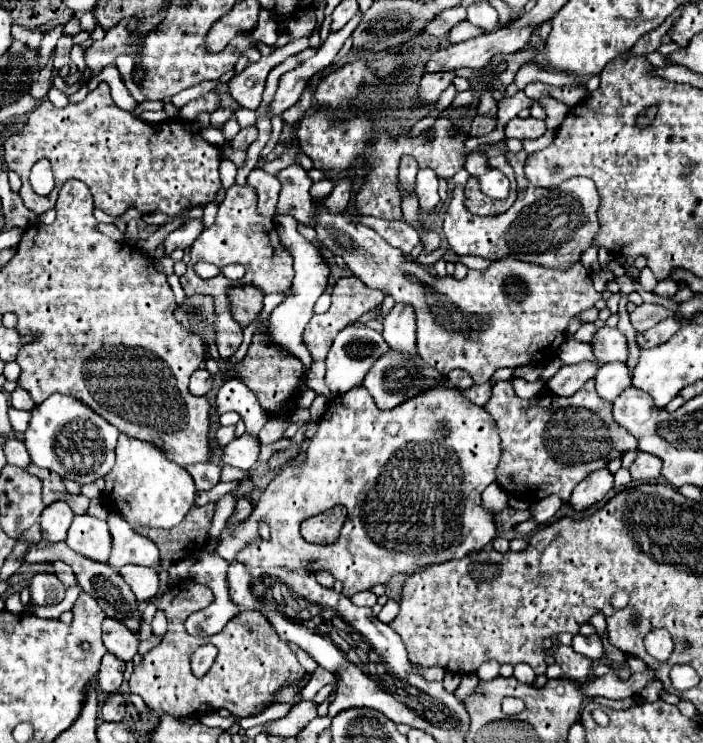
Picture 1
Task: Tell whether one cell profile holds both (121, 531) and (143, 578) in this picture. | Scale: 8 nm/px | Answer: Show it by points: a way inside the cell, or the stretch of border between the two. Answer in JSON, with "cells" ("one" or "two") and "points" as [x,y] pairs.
{"cells":"two","points":[[118,568],[124,567],[126,564],[137,564],[158,570]]}

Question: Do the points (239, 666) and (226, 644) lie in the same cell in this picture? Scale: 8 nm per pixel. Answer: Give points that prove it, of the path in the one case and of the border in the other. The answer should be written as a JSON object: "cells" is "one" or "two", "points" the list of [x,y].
{"cells":"one","points":[[233,655]]}

